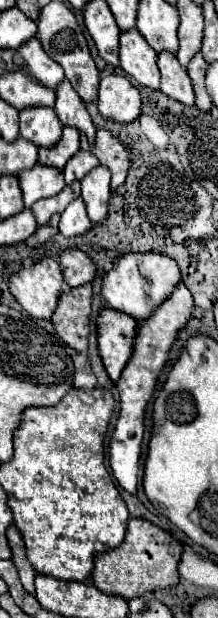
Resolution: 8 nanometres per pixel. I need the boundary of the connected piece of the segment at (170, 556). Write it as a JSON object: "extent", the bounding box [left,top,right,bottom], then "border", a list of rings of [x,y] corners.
{"extent":[92,519,182,599],"border":[[[130,519],[126,529],[126,539],[120,547],[98,553],[94,557],[92,583],[108,593],[122,595],[126,599],[140,597],[144,593],[172,587],[178,583],[178,561],[182,555],[182,543],[176,541],[170,533],[162,531],[146,519]]]}

